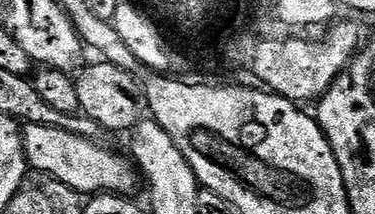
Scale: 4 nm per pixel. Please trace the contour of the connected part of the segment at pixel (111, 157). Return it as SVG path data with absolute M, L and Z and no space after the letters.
M27 124L22 133L27 162L35 172L44 172L46 176L57 178L80 194L134 193L137 172L126 155L118 156L117 153L102 148L95 144L99 142L92 137L78 136L69 130L54 128L48 124Z

